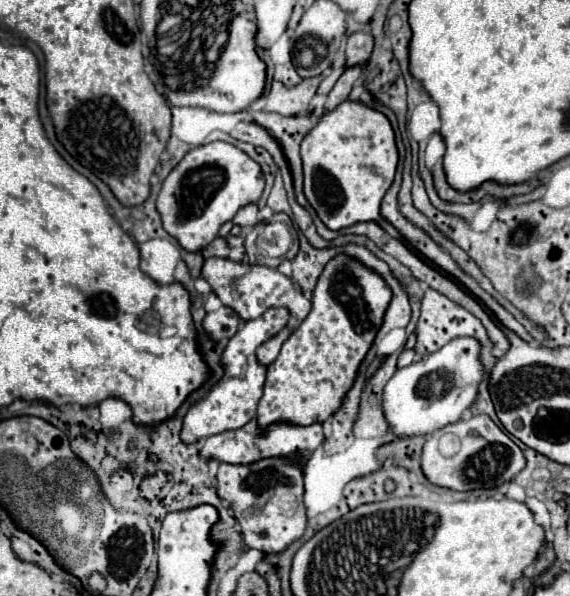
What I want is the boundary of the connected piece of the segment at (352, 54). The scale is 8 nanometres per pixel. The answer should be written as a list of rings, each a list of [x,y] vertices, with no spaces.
[[[355,32],[347,38],[347,66],[365,64],[373,52],[373,36],[369,32]]]

